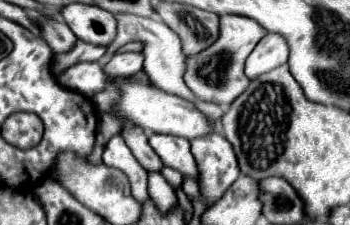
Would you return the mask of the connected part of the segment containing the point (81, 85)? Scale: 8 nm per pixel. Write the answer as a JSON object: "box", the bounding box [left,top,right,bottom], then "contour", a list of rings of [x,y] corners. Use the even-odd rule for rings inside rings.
{"box":[56,62,106,98],"contour":[[[80,62],[74,64],[66,70],[62,70],[56,76],[58,84],[62,84],[62,88],[70,88],[76,90],[88,98],[92,98],[92,94],[100,92],[106,88],[106,74],[104,70],[98,66],[98,62]]]}

